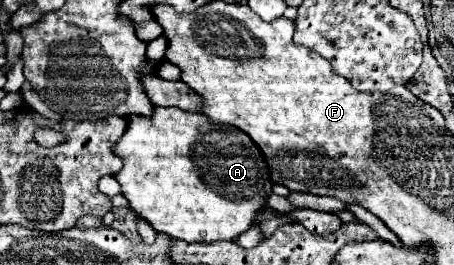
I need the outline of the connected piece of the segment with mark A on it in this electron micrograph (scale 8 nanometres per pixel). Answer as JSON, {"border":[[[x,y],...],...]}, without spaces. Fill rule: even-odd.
{"border":[[[154,108],[154,114],[150,118],[130,116],[128,118],[128,128],[126,128],[124,136],[116,142],[114,152],[124,160],[124,168],[116,174],[116,180],[120,182],[122,194],[128,198],[130,208],[138,216],[148,220],[156,232],[164,232],[174,240],[184,240],[184,242],[224,242],[224,240],[228,240],[228,242],[234,242],[242,232],[246,232],[256,222],[260,210],[266,206],[266,200],[272,194],[270,168],[268,168],[260,148],[252,142],[252,138],[248,134],[244,134],[242,130],[234,128],[234,126],[212,122],[204,114],[192,114],[192,112],[184,112],[184,110],[178,110],[178,108]]]}

